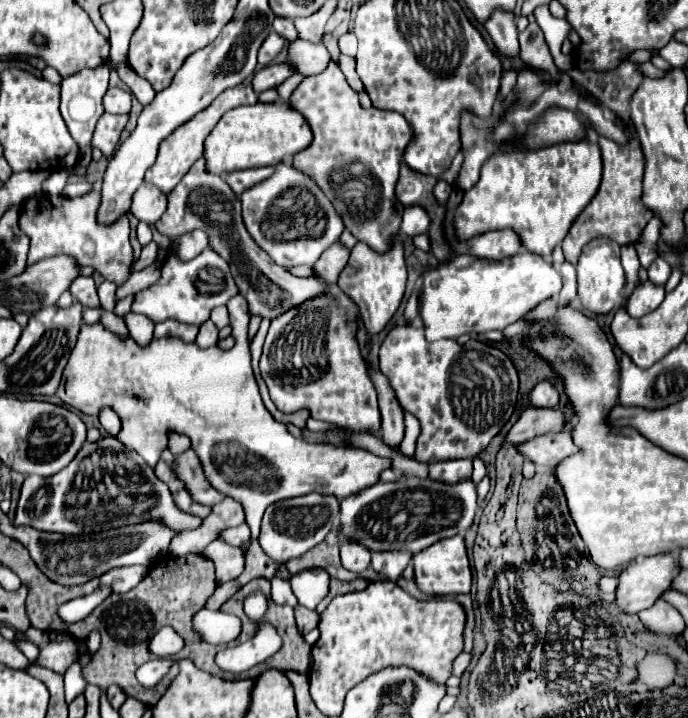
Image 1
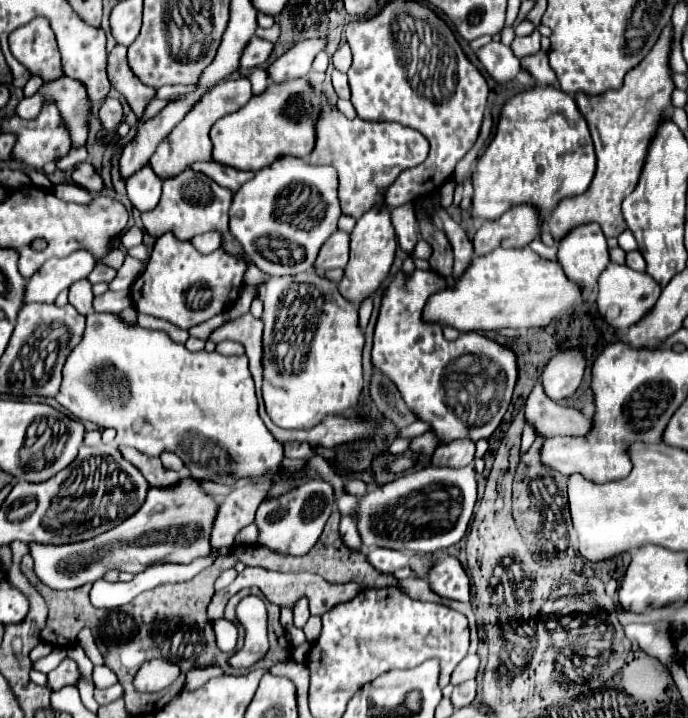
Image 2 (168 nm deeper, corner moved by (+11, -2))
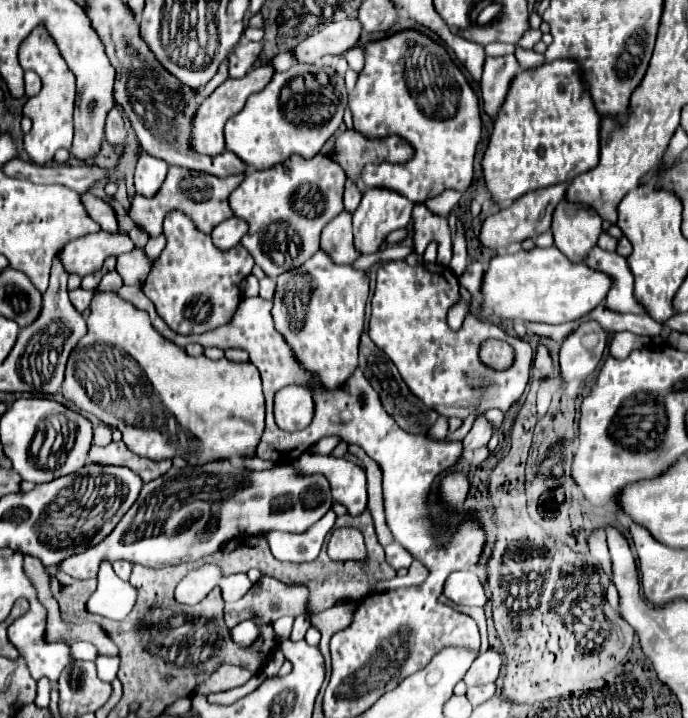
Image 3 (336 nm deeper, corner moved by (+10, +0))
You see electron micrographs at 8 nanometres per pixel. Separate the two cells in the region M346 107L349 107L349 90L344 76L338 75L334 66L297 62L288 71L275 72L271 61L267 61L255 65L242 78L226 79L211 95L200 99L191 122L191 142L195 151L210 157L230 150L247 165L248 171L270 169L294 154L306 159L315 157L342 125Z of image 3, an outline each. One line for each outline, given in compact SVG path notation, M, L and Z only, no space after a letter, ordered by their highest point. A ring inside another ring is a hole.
M271 61L255 65L244 77L226 79L221 85L218 85L211 95L200 99L196 115L191 122L191 142L194 150L210 157L225 151L225 123L231 117L240 113L248 97L264 89L270 83L274 74L275 68Z
M297 62L288 71L275 72L270 83L258 93L250 95L240 113L225 123L225 150L235 153L247 165L248 171L273 168L294 154L310 159L338 131L346 107L349 107L349 90L344 76L338 75L334 66L326 67L321 62Z

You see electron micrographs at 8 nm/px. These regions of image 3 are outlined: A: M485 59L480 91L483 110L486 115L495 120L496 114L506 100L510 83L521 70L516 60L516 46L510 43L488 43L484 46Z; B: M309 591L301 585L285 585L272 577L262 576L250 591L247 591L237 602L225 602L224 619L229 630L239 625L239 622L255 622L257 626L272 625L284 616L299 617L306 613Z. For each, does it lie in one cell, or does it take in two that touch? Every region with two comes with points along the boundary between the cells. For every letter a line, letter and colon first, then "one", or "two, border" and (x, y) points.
A: two, border (514, 54), (507, 53), (504, 55), (489, 55), (487, 57)
B: one

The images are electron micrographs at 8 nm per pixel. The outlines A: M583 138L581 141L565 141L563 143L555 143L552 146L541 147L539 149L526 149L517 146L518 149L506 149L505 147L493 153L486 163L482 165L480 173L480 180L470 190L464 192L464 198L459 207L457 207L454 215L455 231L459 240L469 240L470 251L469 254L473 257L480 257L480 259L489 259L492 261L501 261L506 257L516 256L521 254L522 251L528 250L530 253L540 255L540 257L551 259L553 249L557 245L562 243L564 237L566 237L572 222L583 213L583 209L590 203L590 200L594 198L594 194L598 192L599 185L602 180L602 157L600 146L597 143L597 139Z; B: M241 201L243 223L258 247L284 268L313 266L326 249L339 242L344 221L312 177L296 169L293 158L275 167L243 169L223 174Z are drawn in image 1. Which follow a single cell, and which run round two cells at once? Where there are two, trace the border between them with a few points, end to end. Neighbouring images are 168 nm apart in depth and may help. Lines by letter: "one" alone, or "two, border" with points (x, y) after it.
A: two, border (469, 240), (475, 235), (491, 229), (510, 227), (519, 237), (524, 249)
B: two, border (275, 167), (266, 179), (244, 190), (241, 196)

